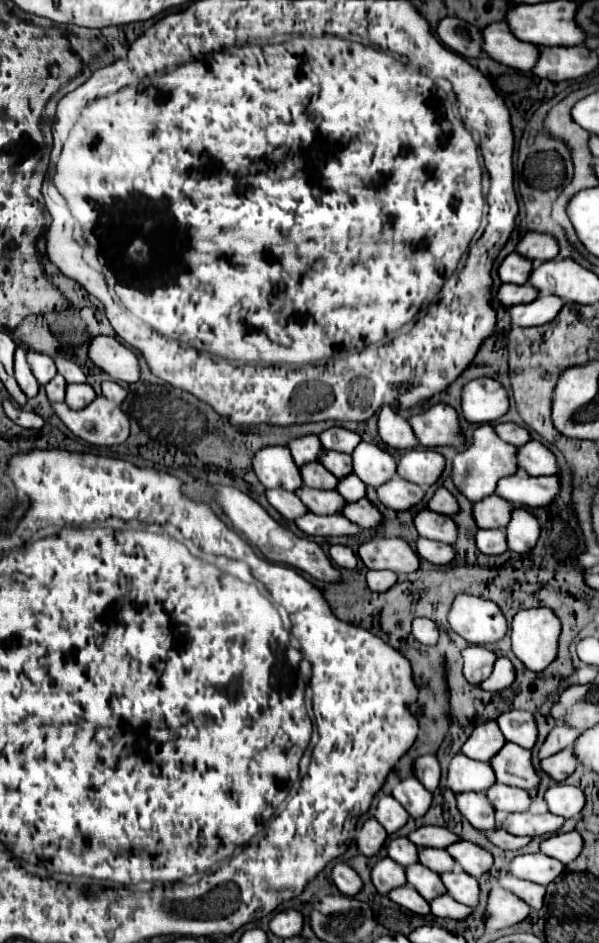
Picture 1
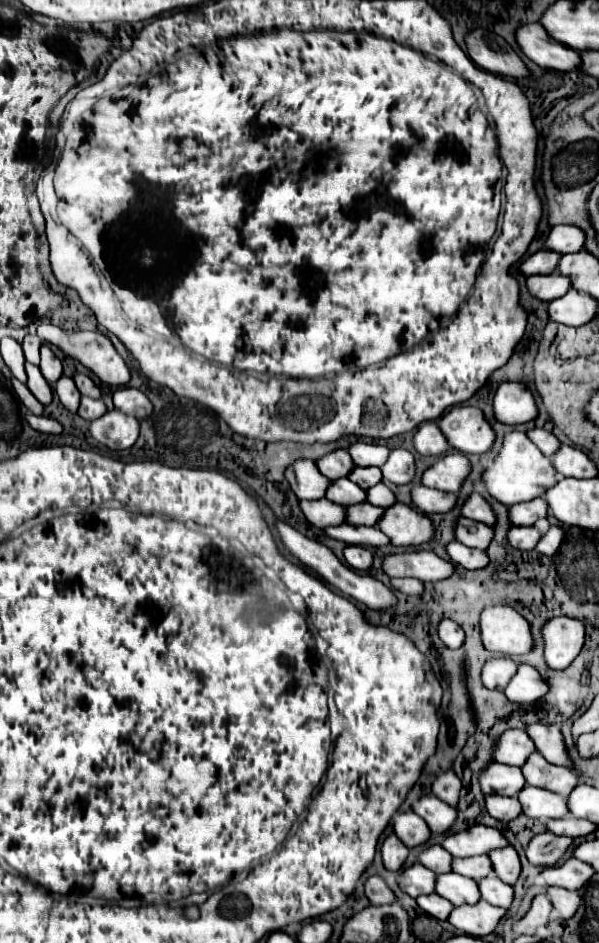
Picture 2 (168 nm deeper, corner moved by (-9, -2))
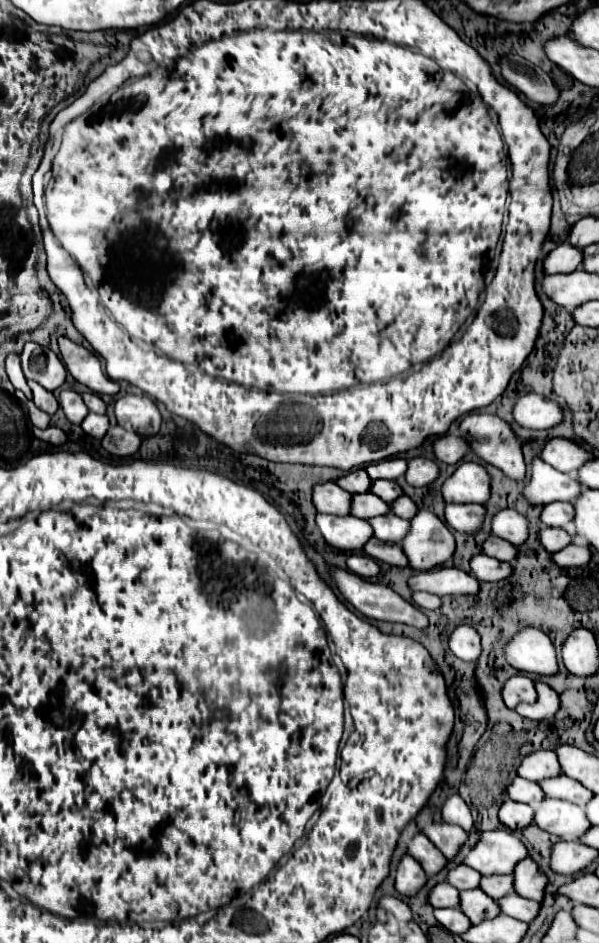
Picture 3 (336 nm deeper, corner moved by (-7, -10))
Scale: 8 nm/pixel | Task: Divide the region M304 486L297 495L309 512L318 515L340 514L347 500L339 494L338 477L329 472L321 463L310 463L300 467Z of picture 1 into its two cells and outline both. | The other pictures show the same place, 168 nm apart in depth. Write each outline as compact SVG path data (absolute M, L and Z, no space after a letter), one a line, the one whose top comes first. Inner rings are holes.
M310 463L300 467L304 485L315 491L337 491L338 477L329 472L321 463Z
M303 486L297 495L309 512L318 515L340 514L347 500L338 491L315 491L315 488Z

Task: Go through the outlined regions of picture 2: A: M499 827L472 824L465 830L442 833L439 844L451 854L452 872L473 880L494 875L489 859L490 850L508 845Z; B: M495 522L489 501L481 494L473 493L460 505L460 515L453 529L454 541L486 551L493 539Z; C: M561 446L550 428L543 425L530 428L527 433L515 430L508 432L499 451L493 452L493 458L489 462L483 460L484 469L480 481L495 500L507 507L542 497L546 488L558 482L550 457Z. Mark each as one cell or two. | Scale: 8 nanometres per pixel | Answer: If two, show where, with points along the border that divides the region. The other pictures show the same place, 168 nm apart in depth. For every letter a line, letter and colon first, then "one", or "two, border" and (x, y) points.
A: two, border (486, 855), (476, 854), (465, 857), (452, 857)
B: two, border (460, 515), (483, 521), (491, 527)
C: two, border (526, 433), (530, 440), (549, 458)

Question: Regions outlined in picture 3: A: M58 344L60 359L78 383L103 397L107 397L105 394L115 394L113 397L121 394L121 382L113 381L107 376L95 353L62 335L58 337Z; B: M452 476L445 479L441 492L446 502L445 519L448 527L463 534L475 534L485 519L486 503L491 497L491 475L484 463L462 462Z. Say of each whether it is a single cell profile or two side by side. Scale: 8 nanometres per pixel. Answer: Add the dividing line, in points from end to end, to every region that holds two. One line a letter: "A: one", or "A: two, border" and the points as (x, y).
A: one
B: two, border (446, 503), (477, 502), (485, 505)

